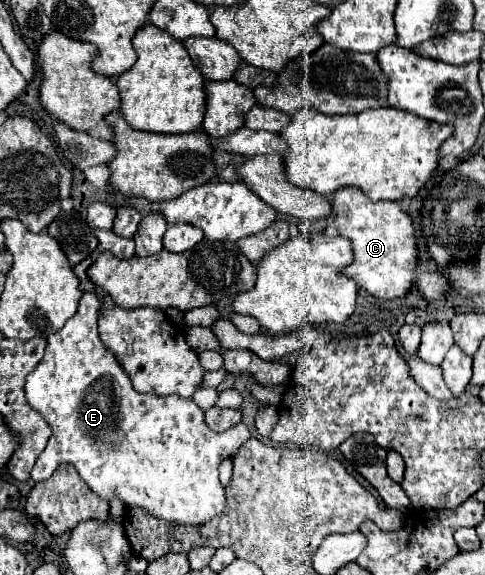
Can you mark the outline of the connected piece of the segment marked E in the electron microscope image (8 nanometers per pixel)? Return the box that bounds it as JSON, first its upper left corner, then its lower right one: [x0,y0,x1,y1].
[26,294,250,526]

